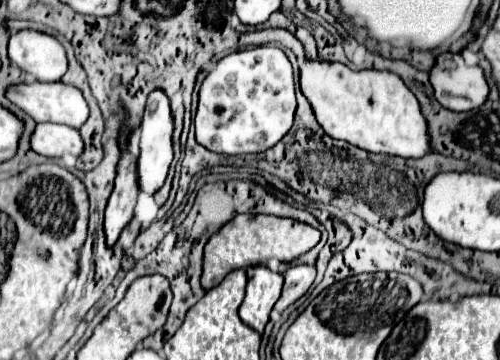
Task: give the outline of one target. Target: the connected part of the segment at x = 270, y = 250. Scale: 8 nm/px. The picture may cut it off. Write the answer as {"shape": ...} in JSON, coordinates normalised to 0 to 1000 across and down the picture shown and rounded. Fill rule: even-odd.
{"shape":[[[472,597],[412,675],[400,786],[416,808],[432,797],[460,753],[492,747],[504,736],[528,736],[540,714],[576,731],[620,697],[636,669],[640,669],[640,642],[604,614],[544,603],[544,597]]]}

